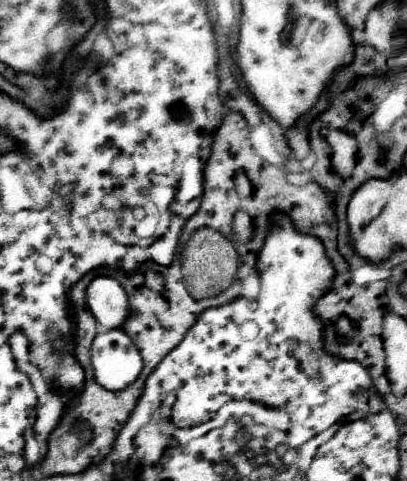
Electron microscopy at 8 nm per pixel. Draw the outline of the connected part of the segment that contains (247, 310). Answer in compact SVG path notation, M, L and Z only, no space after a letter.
M276 214L276 216L274 216L274 226L272 226L272 230L270 230L270 234L268 234L268 238L266 238L266 242L264 242L264 248L262 248L260 254L258 254L258 276L260 276L260 296L258 296L254 302L250 302L250 300L246 300L246 298L238 298L236 302L224 304L224 306L220 306L220 308L208 308L206 312L202 312L202 314L198 316L196 324L194 324L194 326L188 330L188 334L184 336L184 340L160 362L160 370L162 370L162 366L166 368L168 364L174 366L174 370L172 370L172 366L170 366L170 376L172 376L170 386L174 386L174 388L176 388L174 374L214 374L214 376L216 376L216 400L226 400L226 402L228 402L228 400L248 398L248 400L254 400L254 402L260 402L260 404L266 404L266 406L286 408L286 410L290 412L290 430L288 430L288 432L282 432L280 438L278 438L278 454L282 454L284 450L286 450L286 452L288 452L288 450L294 450L296 446L300 446L300 444L304 444L306 440L310 440L310 438L314 436L314 430L316 430L316 434L320 434L320 432L324 432L326 428L330 428L330 426L334 426L334 424L344 424L352 412L368 410L368 398L370 398L370 394L374 392L374 384L372 384L372 378L370 378L368 370L366 370L362 364L358 364L358 362L354 362L354 360L338 360L338 358L332 358L332 356L328 356L328 354L322 350L322 322L312 314L312 306L316 304L316 300L318 300L324 292L328 292L328 288L330 288L330 284L332 284L334 268L332 268L330 260L326 258L324 246L322 246L322 242L320 242L318 238L300 234L300 232L292 226L292 222L290 222L288 216Z

